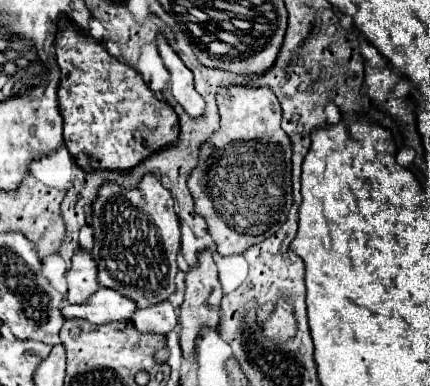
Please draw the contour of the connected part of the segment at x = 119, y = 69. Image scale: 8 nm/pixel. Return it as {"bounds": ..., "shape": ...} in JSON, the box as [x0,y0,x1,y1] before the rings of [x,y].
{"bounds":[56,20,180,172],"shape":[[[62,20],[60,32],[56,36],[56,62],[60,66],[60,84],[58,84],[58,106],[64,118],[64,144],[74,158],[74,162],[84,170],[118,170],[130,172],[144,158],[158,152],[158,148],[168,148],[178,138],[180,126],[178,116],[174,114],[168,102],[162,102],[154,96],[150,86],[142,80],[142,76],[118,62],[108,50],[92,40],[88,34],[74,28],[74,24]]]}

